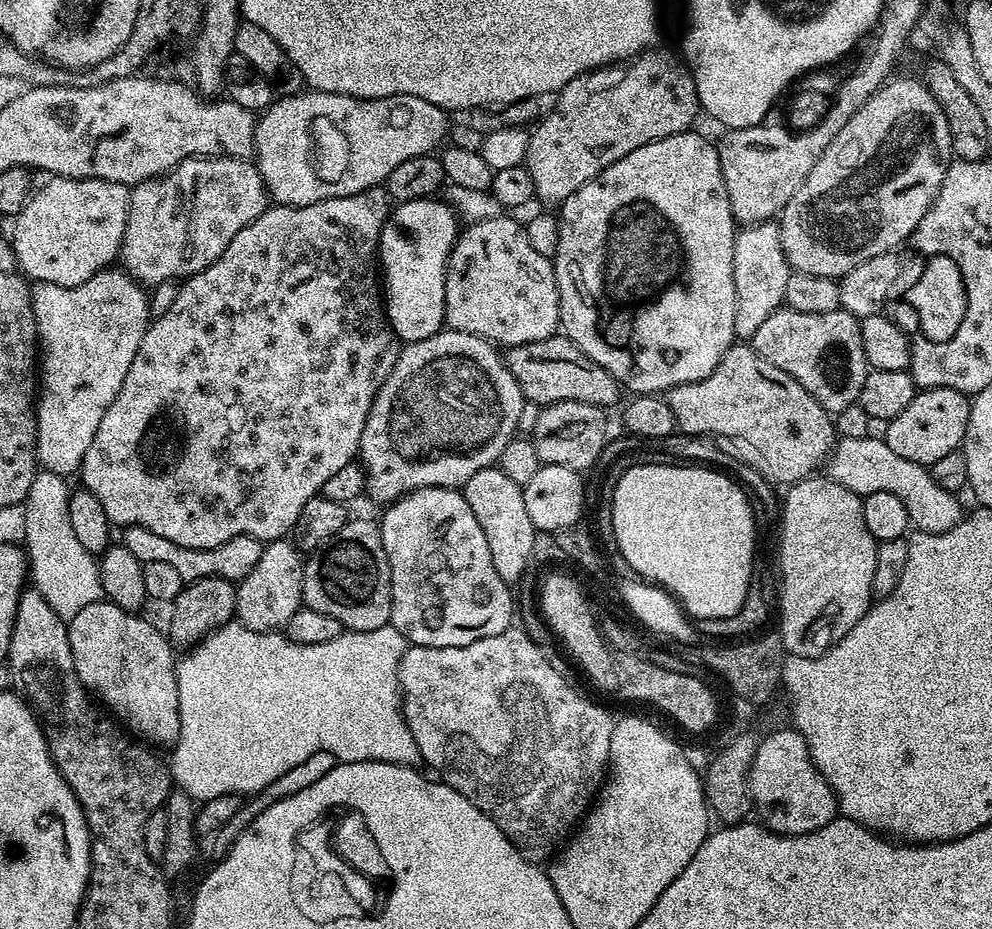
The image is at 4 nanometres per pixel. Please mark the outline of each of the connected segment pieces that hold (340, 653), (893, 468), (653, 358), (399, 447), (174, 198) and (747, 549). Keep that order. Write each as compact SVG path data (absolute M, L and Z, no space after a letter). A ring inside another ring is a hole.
M229 622L216 628L209 636L204 637L187 654L179 657L176 665L176 681L178 682L178 714L180 715L180 733L171 749L170 775L179 791L191 796L193 801L203 802L219 796L238 796L247 798L263 788L271 786L275 780L283 778L287 772L300 768L311 756L319 752L329 752L336 762L366 762L381 760L398 766L419 769L424 764L422 754L418 750L418 742L414 742L414 734L410 734L410 726L406 726L402 711L402 693L400 690L400 663L409 643L391 623L378 630L362 630L361 632L341 631L338 638L330 642L317 644L299 644L288 639L283 631L259 632L250 630L239 622Z
M883 438L837 439L832 455L826 461L827 475L834 482L846 486L846 490L858 493L862 498L870 494L878 494L878 490L886 490L886 494L894 494L906 505L906 514L913 529L922 532L945 532L953 528L962 519L960 504L951 492L942 490L938 482L934 482L931 471L918 462L910 462L894 454L890 446L886 446Z
M696 130L687 132L679 132L673 136L667 136L661 140L650 142L646 146L638 146L638 150L630 150L630 154L626 154L626 158L618 158L618 162L614 162L610 166L606 166L606 170L602 170L590 182L586 182L586 186L582 186L574 194L570 194L570 198L566 198L563 204L558 208L558 219L560 222L560 233L558 234L558 250L554 257L554 267L556 270L556 285L558 286L558 294L560 295L560 328L563 335L569 340L573 340L578 346L578 350L582 350L582 354L586 354L586 358L590 358L594 362L598 362L598 366L602 366L602 370L606 370L613 376L621 389L627 390L632 394L664 394L669 388L685 384L686 382L698 382L702 378L706 378L706 374L710 374L718 366L718 362L726 354L726 350L731 348L737 339L734 330L734 306L736 299L734 298L734 242L738 225L730 210L730 198L726 194L726 182L722 178L722 166L720 165L720 150L715 143L712 144L704 136L699 136Z
M451 330L438 331L430 338L422 338L422 342L404 344L401 347L400 356L394 362L394 370L390 370L386 382L382 382L382 386L372 399L370 414L366 418L366 426L362 430L358 460L366 477L366 496L377 500L380 506L387 506L392 501L405 496L406 493L413 492L416 488L455 488L460 490L463 489L467 480L474 478L474 474L478 474L478 470L491 468L499 461L502 450L506 450L506 446L517 435L516 427L520 424L520 415L523 414L524 408L526 409L526 401L514 374L510 374L505 357L501 353L499 356L495 351L499 352L489 341L480 336Z
M239 156L191 157L164 175L153 176L135 185L131 194L126 234L118 260L144 286L164 284L168 279L179 281L206 270L206 266L213 264L226 250L226 246L230 246L234 234L238 234L242 226L250 226L250 222L261 216L270 204L268 187L255 163Z
M678 465L634 466L620 474L617 488L613 494L613 533L616 536L617 546L625 556L628 567L637 577L667 589L689 617L695 618L697 621L709 620L710 618L730 618L734 614L738 614L738 610L744 605L744 599L750 586L752 561L757 559L758 556L758 552L756 552L758 535L755 530L751 506L748 505L748 497L729 476L724 476L721 472L717 472L715 468L707 466L682 467Z

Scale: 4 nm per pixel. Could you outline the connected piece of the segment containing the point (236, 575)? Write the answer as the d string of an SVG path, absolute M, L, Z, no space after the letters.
M137 524L127 525L123 532L122 543L124 548L130 550L130 554L134 554L134 558L138 558L140 564L144 565L147 560L166 562L174 571L182 574L182 578L186 582L207 576L226 578L233 582L244 580L246 574L250 574L250 570L254 570L258 558L262 558L262 550L265 545L265 541L253 536L239 536L238 538L230 538L230 542L222 542L222 546L187 548L169 542L168 539L162 538L162 534L154 534L154 530L146 530Z

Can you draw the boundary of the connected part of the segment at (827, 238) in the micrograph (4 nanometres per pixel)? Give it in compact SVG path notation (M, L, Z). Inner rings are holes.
M898 76L882 85L862 110L838 130L834 142L814 162L814 170L806 174L806 182L794 190L790 202L781 210L780 241L792 272L842 277L870 258L896 252L903 240L904 243L911 241L918 222L930 210L948 165L954 159L950 124L923 79Z

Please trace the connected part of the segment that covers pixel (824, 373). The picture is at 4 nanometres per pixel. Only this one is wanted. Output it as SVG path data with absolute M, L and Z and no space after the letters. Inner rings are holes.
M781 306L758 326L750 343L766 362L774 362L778 370L786 370L828 413L841 412L859 401L862 382L866 382L870 369L866 352L862 350L860 320L849 312L802 314Z

